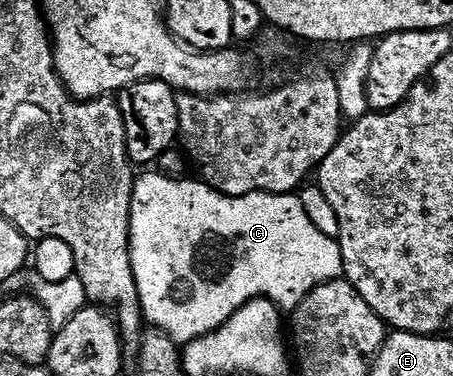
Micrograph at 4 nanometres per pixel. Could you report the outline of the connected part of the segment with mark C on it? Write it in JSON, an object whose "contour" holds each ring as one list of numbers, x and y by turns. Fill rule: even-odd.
{"contour":[[142,172,134,179,134,191,132,192,132,208,130,209,130,259,132,260,132,272,136,276,136,288,138,289,138,295,142,301,142,317,151,327,157,330,162,330,179,346,184,348,192,340,196,340,204,334,209,334,212,330,218,330,224,323,237,312,241,306,248,304,254,298,266,298,270,302,274,302,278,309,283,312,293,312,303,300,307,298,309,294,320,284,325,282,336,282,343,277,342,272,342,249,338,247,337,238,329,238,324,236,324,232,320,232,320,228,316,228,316,224,312,224,312,220,308,220,308,212,304,212,304,204,301,197,297,193,293,194,245,194,239,198,230,198,226,194,222,194,219,190,214,190,212,187,206,185,201,180,195,180,193,182,190,176,171,176,169,174,163,174,161,172,153,172,154,174,146,174,150,172]]}

